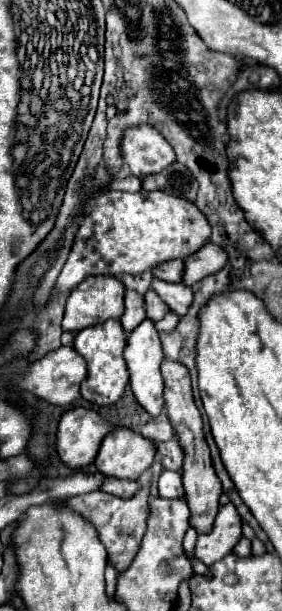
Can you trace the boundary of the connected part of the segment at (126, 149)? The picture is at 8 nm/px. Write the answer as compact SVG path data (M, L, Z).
M135 125L127 129L121 147L131 173L141 179L163 171L175 161L173 147L149 125Z

